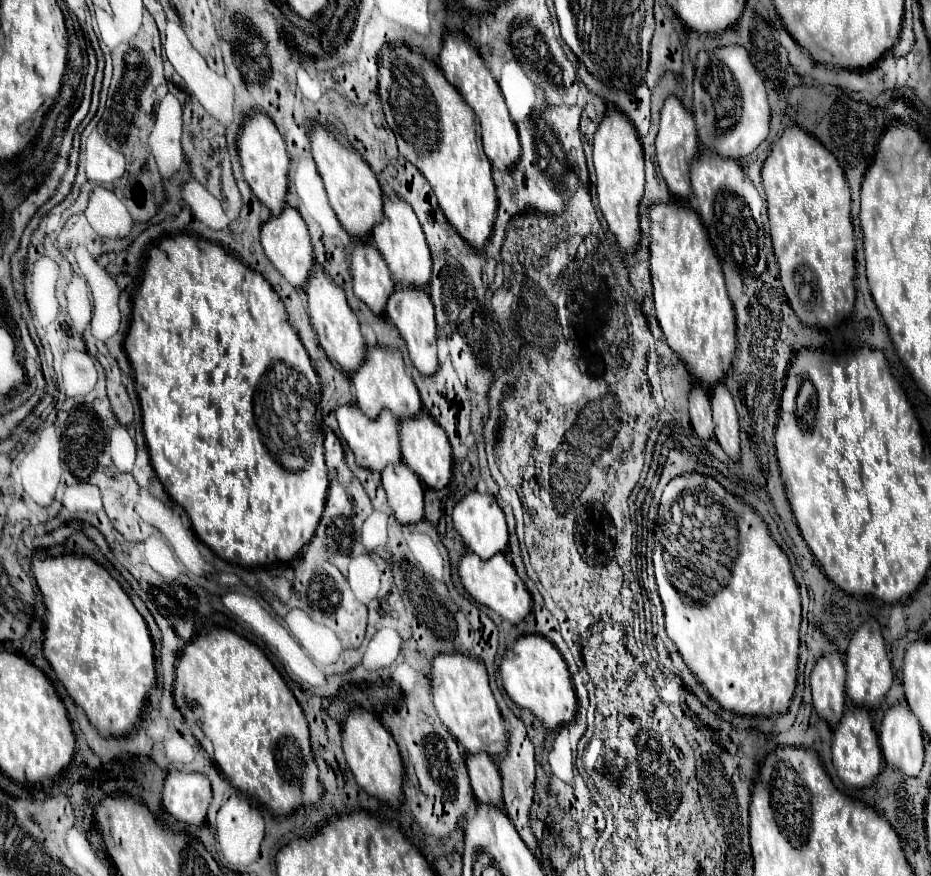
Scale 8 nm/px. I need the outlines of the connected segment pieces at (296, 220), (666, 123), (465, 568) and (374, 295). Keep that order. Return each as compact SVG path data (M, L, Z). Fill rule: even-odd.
M285 206L285 210L279 216L273 216L273 218L269 218L269 222L263 224L263 228L261 228L261 244L263 244L263 250L265 250L267 258L279 270L279 274L291 286L305 288L305 284L307 284L307 280L309 280L309 276L313 272L315 254L313 254L309 230L307 230L301 214L297 214L297 210L293 210L291 206Z
M669 96L663 104L661 110L661 122L659 122L659 134L657 134L657 164L663 180L667 182L669 192L675 198L685 200L691 194L691 182L689 182L689 170L691 162L699 152L699 142L697 142L697 130L693 126L693 116L685 110L685 106L675 98Z
M467 550L465 556L459 560L459 576L471 598L491 608L503 620L509 620L511 624L519 624L531 612L531 594L525 590L521 578L517 578L517 572L513 570L513 564L507 560L505 554L495 554L489 560L481 560L477 554Z
M353 240L351 252L355 296L361 298L373 314L383 316L387 300L395 292L395 282L391 280L389 268L385 266L385 260L381 258L379 250L365 240Z

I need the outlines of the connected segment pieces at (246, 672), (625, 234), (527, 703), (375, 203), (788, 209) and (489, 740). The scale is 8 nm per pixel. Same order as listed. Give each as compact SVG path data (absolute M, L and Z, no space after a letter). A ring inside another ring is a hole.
M213 628L207 636L197 638L197 642L189 642L183 648L181 658L177 658L177 674L175 674L175 704L181 712L189 712L193 714L193 720L199 724L199 728L203 730L203 734L211 740L213 744L213 752L215 752L215 762L219 766L219 770L225 774L225 778L229 780L229 784L233 788L237 788L239 792L249 792L251 796L255 796L261 804L265 804L265 808L273 810L275 816L289 816L293 814L297 808L301 806L317 806L319 798L323 796L323 784L319 782L319 772L315 766L315 758L311 752L311 744L309 744L309 728L307 728L307 720L303 716L301 706L297 704L295 696L291 694L291 690L287 688L287 684L283 682L283 678L279 676L279 672L273 668L273 664L267 660L267 656L263 654L263 650L259 650L255 644L247 642L245 638L237 636L231 630L225 628Z
M609 108L603 122L597 126L593 138L593 166L597 174L597 200L599 208L613 232L617 246L625 254L633 254L641 240L639 226L639 202L643 198L645 168L643 168L643 148L633 134L633 124L629 118L621 118L617 110Z
M535 634L517 638L513 648L509 648L507 654L503 656L501 678L509 698L517 706L527 708L531 714L535 714L535 718L541 720L541 724L547 730L557 730L561 726L567 726L575 718L577 694L571 680L571 672L559 650L553 644L549 644L549 640L537 638Z
M315 124L315 128L311 130L311 150L313 150L313 160L317 164L317 170L325 184L329 204L335 210L343 230L351 238L367 240L373 226L383 218L383 194L373 170L369 170L369 164L357 154L357 150L353 150L351 146L341 146L333 138L333 134L329 134L319 124Z
M789 128L767 156L763 170L763 188L767 194L769 232L773 252L779 262L783 290L797 318L817 330L829 330L833 324L851 316L855 306L855 238L851 224L851 192L841 166L833 154L801 128Z
M439 654L431 666L431 688L439 720L447 726L447 730L455 736L467 754L485 752L497 760L507 750L503 716L489 688L483 662L463 654Z

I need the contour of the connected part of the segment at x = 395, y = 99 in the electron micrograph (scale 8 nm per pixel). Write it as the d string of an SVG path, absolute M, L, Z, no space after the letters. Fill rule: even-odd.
M387 46L381 54L379 74L383 112L397 136L401 156L427 178L441 212L457 234L471 248L483 252L493 230L497 196L491 164L483 152L473 110L461 102L461 94L445 82L445 76L433 62L411 52L407 46Z

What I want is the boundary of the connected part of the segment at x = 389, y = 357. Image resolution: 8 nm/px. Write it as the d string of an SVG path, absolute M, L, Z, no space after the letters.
M383 346L367 348L361 368L355 374L351 374L351 382L357 392L357 406L367 418L377 418L381 410L389 410L399 420L407 420L423 410L419 392L409 374L405 372L403 358L401 354L397 354L397 350L385 350Z

